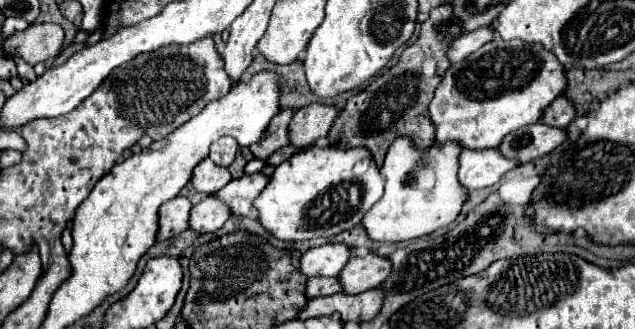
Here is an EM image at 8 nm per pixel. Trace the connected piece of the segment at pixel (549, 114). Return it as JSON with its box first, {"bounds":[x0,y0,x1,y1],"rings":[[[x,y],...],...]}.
{"bounds":[541,95,575,129],"rings":[[[561,95],[541,115],[543,115],[541,117],[541,123],[553,125],[553,127],[563,127],[565,129],[571,123],[571,119],[575,117],[575,107],[573,107],[573,103],[565,95]]]}

